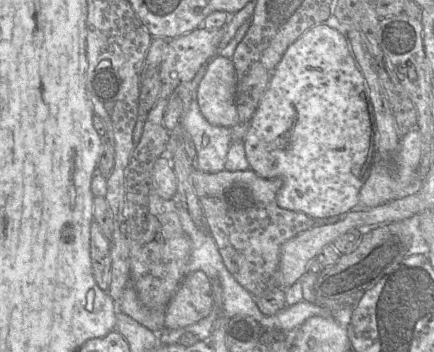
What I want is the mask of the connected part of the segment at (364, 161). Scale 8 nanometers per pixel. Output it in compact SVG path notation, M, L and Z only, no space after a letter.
M318 24L298 37L286 50L278 63L273 76L251 120L250 127L242 140L250 168L265 179L282 178L283 186L276 200L279 207L302 212L312 219L326 219L346 214L359 206L359 193L375 157L375 118L364 77L350 51L347 38L333 27Z

